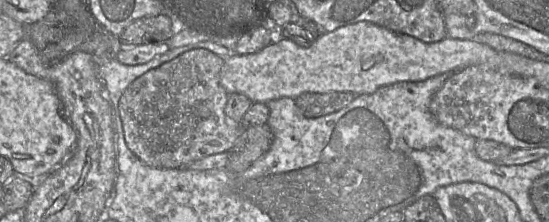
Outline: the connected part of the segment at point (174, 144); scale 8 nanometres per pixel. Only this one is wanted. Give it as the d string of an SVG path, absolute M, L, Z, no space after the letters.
M196 48L150 69L127 86L119 100L119 114L126 144L143 163L179 169L234 145L243 128L225 113L229 94L220 84L224 62L210 50Z

